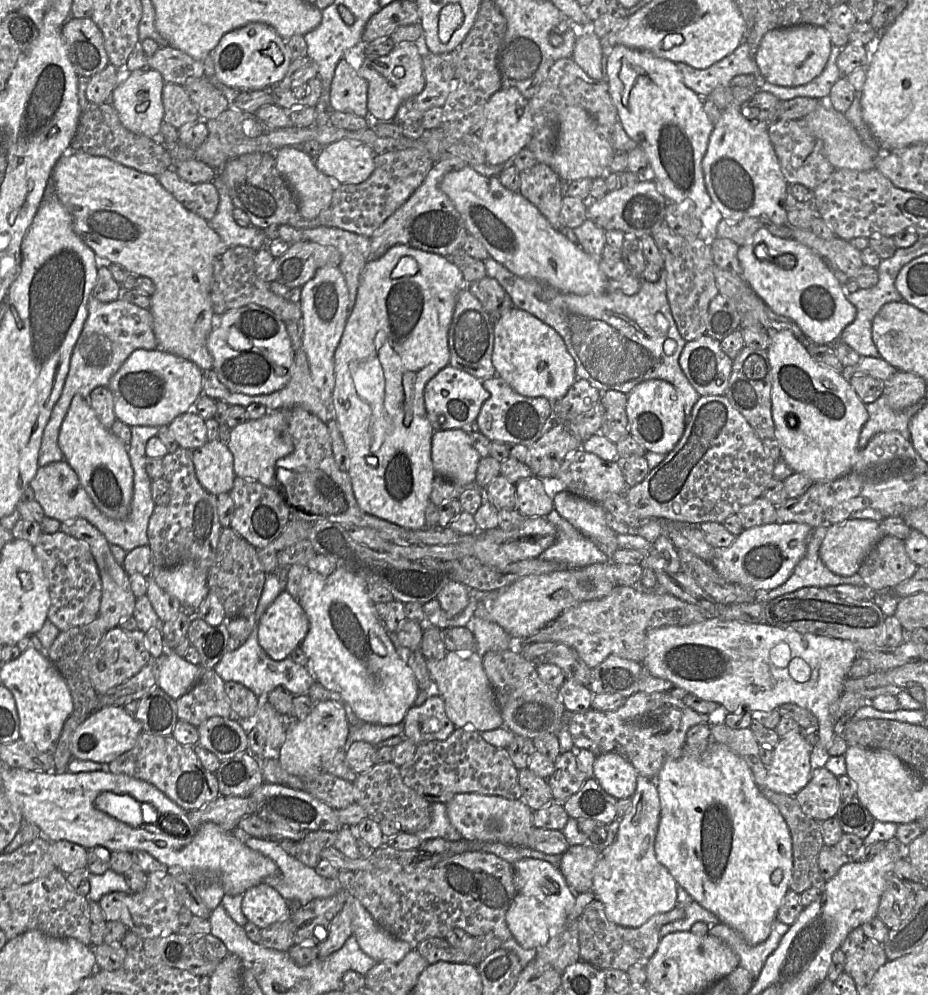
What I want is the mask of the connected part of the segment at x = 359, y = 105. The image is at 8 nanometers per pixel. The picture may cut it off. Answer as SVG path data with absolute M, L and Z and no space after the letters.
M345 59L338 63L330 87L330 104L334 111L368 115L368 83Z

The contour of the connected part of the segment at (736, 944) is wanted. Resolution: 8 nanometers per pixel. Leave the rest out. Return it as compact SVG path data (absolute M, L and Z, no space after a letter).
M776 920L769 937L757 945L749 944L739 933L722 922L709 928L709 934L727 944L738 956L739 966L748 970L756 979L790 926Z

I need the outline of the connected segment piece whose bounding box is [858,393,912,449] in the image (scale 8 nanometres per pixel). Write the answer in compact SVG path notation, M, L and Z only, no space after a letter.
M884 393L874 402L865 404L868 420L861 429L858 446L863 449L869 440L881 432L898 432L910 440L909 422L911 415L906 410L894 411L888 404Z

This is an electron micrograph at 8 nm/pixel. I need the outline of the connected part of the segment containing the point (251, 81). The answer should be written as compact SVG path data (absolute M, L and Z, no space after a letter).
M252 22L224 34L210 52L210 57L215 79L238 91L258 91L276 86L284 79L292 62L286 40L274 28L260 22Z

